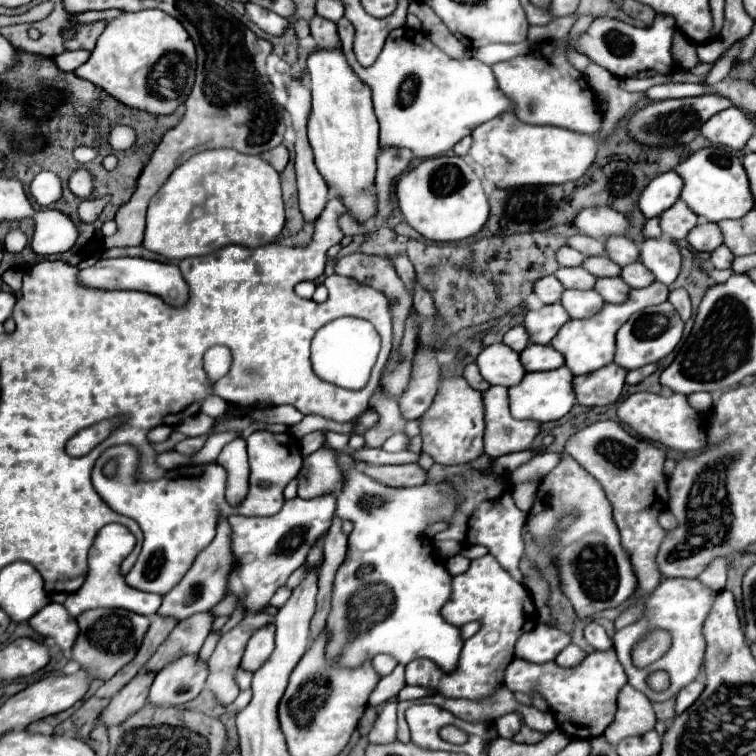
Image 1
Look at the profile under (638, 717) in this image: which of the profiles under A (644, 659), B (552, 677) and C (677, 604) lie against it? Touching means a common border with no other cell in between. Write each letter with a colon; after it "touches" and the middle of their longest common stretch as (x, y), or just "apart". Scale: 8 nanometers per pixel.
A: apart
B: touches (616, 708)
C: touches (640, 691)

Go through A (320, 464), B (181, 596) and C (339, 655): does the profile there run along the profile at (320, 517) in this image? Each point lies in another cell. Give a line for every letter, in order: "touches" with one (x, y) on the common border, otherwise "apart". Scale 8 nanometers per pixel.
A: touches (316, 497)
B: touches (231, 554)
C: touches (336, 505)

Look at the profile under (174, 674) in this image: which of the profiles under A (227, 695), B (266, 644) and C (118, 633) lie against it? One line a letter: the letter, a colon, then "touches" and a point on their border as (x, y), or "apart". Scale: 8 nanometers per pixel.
A: touches (207, 675)
B: apart
C: apart

